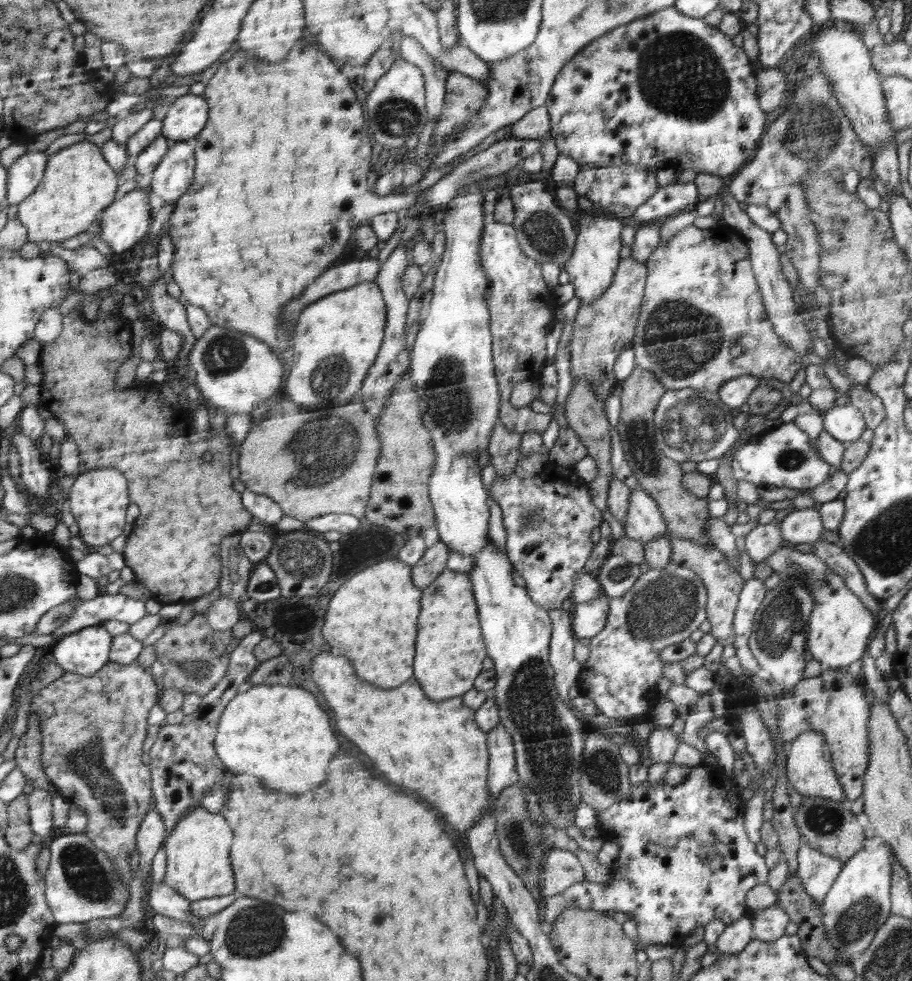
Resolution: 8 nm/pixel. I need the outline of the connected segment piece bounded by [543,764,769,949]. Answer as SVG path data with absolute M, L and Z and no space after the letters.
M704 764L691 768L690 773L687 774L686 780L682 784L667 785L663 780L659 782L658 786L651 786L646 780L641 782L638 786L631 786L629 795L621 798L617 803L609 806L605 811L596 811L596 818L598 823L596 826L603 828L606 826L608 830L601 830L600 838L602 841L606 841L609 838L612 841L616 841L619 846L619 855L612 864L612 875L608 884L598 884L586 880L572 884L563 890L562 892L555 894L554 896L544 899L545 912L544 912L544 927L550 928L556 919L567 909L573 906L574 908L590 909L596 912L606 912L609 910L620 911L624 913L630 913L634 916L634 922L636 922L636 930L638 932L638 942L644 946L652 946L652 944L659 944L666 949L675 949L680 946L680 942L687 938L688 934L698 928L698 926L705 926L713 920L721 920L724 924L734 924L737 920L740 920L746 912L746 906L744 906L744 896L746 892L749 892L754 887L767 882L766 876L768 876L768 864L764 864L764 858L756 854L756 846L754 842L748 839L748 834L744 830L744 818L742 818L742 812L740 812L740 806L742 806L742 800L738 798L738 792L740 787L736 786L732 780L726 780L726 782L716 782L712 786L708 786L708 768Z

